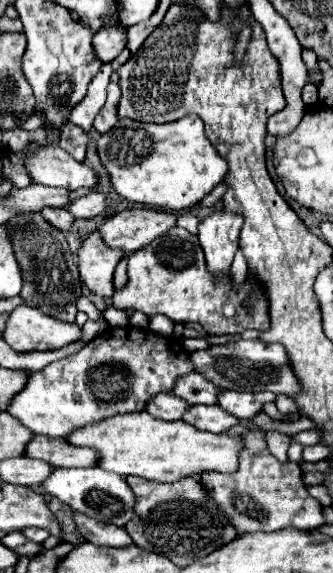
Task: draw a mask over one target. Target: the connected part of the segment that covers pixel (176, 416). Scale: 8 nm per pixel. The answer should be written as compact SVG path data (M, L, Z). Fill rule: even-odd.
M156 394L146 410L156 416L156 418L162 418L162 420L182 420L184 412L188 410L188 402L180 400L178 396L174 394Z

